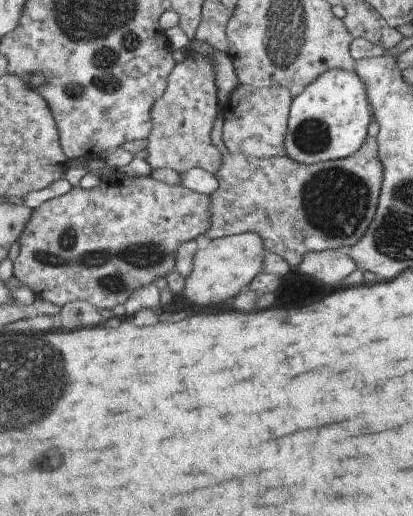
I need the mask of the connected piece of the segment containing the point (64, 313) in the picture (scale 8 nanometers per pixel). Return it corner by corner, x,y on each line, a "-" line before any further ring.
73,301
68,305
63,305
58,318
58,327
62,327
64,331
94,327
94,325
104,323
102,321
102,315
100,315
100,309
94,304
85,301

